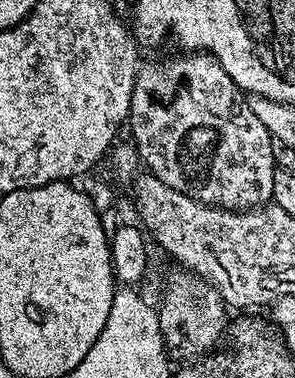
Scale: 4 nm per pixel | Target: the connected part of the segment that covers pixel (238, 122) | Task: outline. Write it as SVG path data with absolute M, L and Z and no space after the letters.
M178 53L175 59L166 59L163 63L143 62L138 69L138 76L132 89L132 105L130 106L130 118L128 131L132 136L132 142L138 149L139 160L144 164L149 174L155 175L164 185L172 185L172 189L182 191L188 197L192 197L198 203L205 203L207 207L223 207L229 211L252 211L255 207L265 207L272 200L272 177L275 173L274 158L272 157L272 139L268 129L260 125L256 113L248 109L247 96L238 90L238 86L232 81L232 77L224 69L216 57L205 53Z

